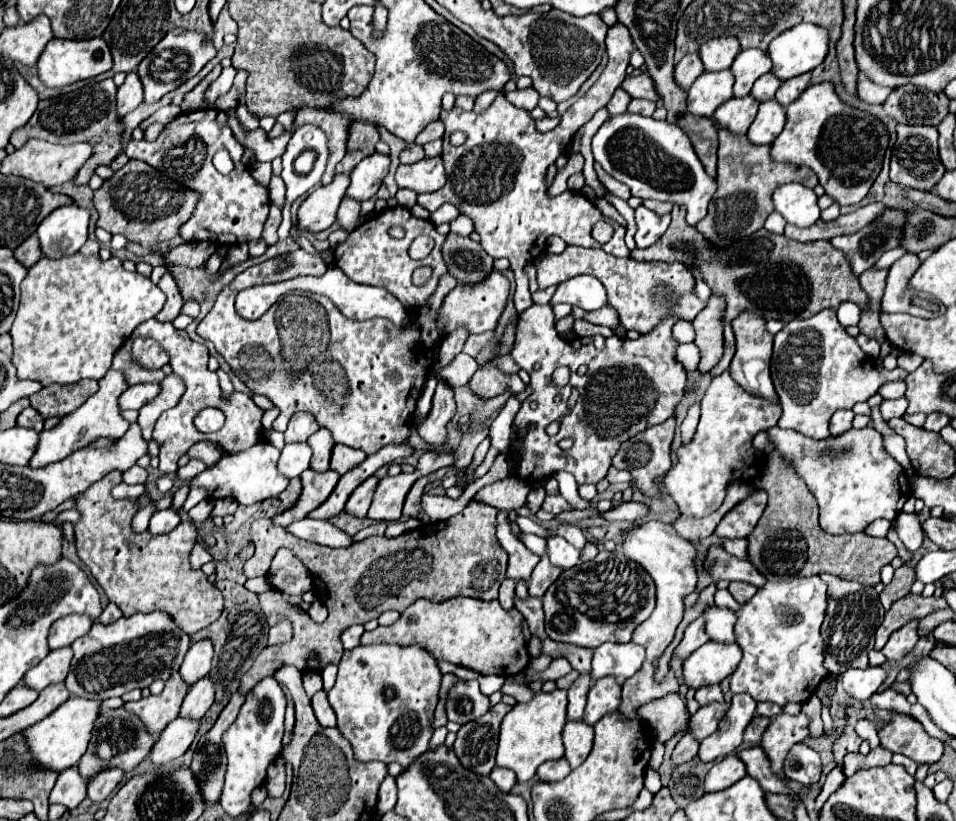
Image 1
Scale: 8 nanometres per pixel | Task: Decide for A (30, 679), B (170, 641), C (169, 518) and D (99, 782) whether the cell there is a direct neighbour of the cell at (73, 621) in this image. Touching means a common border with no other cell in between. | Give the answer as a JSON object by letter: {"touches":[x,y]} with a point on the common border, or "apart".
{"A":{"touches":[60,647]},"B":{"touches":[85,634]},"C":"apart","D":"apart"}

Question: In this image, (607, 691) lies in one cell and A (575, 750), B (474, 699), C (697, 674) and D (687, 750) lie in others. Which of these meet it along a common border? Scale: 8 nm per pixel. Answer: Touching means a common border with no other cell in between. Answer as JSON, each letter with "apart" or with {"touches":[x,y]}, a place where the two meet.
{"A":{"touches":[587,722]},"B":"apart","C":"apart","D":"apart"}

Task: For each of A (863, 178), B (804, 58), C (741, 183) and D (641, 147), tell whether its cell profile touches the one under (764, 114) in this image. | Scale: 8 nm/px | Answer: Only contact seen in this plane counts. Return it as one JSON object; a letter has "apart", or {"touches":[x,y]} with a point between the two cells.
{"A":{"touches":[783,127]},"B":"apart","C":{"touches":[754,143]},"D":"apart"}

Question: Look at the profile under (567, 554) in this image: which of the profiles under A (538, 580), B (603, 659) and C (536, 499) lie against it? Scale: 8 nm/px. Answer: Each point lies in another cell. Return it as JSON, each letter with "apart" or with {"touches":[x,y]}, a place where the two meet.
{"A":{"touches":[552,563]},"B":"apart","C":"apart"}

